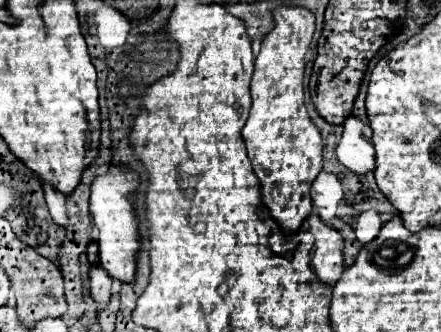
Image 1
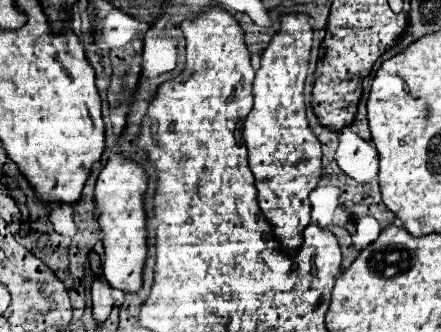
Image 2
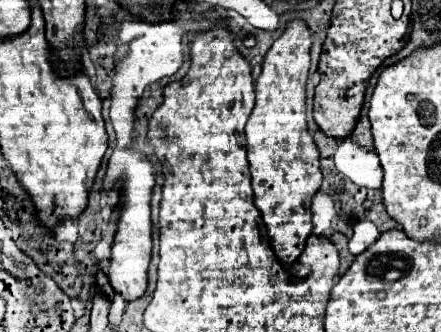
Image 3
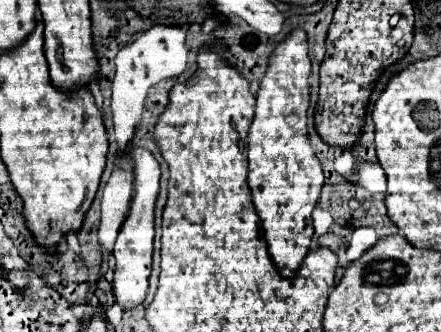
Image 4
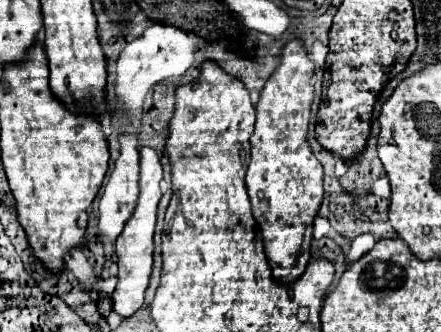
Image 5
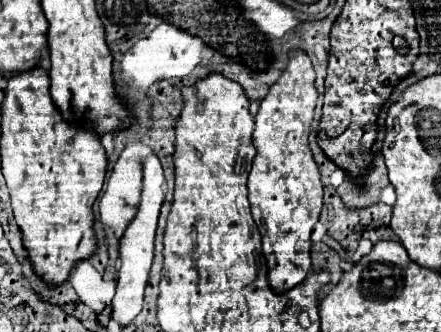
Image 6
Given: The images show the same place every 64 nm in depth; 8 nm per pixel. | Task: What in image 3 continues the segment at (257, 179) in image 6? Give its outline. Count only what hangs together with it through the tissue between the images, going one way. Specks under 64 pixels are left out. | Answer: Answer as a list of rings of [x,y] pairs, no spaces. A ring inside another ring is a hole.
[[[292,20],[288,22],[286,30],[280,38],[274,40],[272,48],[266,52],[262,62],[262,72],[254,84],[256,88],[256,106],[248,118],[246,124],[246,150],[248,150],[248,162],[250,162],[250,174],[252,174],[252,188],[254,188],[254,202],[256,208],[262,212],[262,220],[268,228],[268,236],[272,240],[272,248],[276,256],[282,260],[282,264],[292,264],[300,252],[304,250],[306,238],[312,232],[312,220],[310,220],[310,200],[314,192],[318,192],[322,184],[322,170],[320,170],[320,152],[316,148],[314,138],[310,136],[306,128],[306,80],[308,80],[308,68],[310,68],[310,46],[312,36],[304,20]]]

